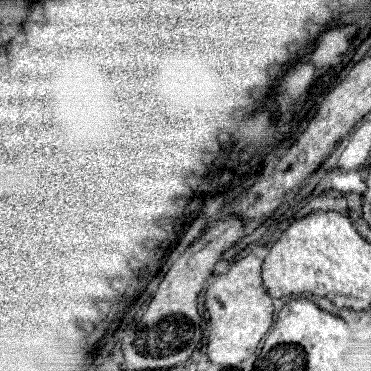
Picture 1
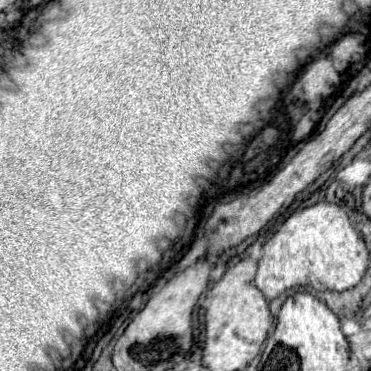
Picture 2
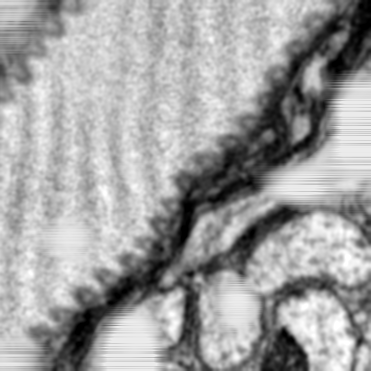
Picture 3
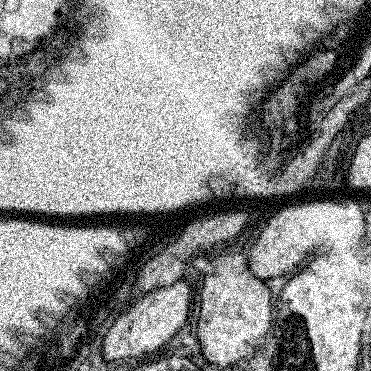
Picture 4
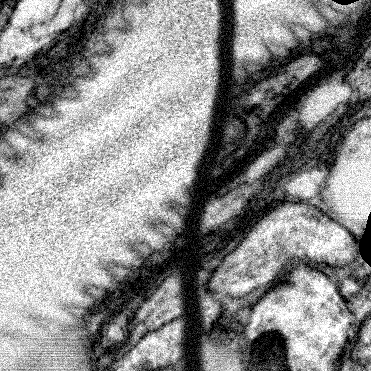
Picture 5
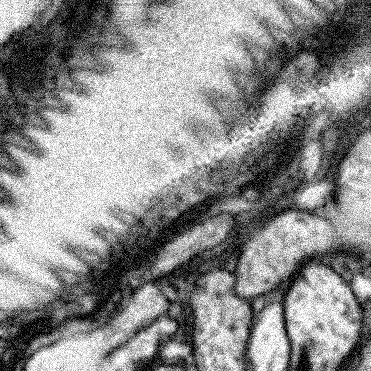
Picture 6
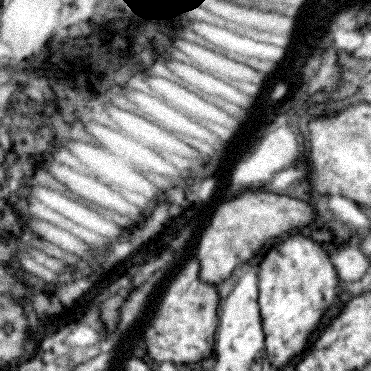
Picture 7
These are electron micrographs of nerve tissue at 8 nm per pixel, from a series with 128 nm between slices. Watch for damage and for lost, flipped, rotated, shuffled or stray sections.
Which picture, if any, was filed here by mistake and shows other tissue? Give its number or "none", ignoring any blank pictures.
none

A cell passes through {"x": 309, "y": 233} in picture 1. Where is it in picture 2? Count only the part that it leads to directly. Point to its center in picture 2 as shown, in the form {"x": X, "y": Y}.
{"x": 315, "y": 244}

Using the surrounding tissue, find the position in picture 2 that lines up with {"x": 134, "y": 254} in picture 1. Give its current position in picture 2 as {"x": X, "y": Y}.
{"x": 145, "y": 256}

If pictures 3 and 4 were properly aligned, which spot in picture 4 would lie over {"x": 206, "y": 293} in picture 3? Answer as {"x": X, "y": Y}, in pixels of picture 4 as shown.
{"x": 216, "y": 277}

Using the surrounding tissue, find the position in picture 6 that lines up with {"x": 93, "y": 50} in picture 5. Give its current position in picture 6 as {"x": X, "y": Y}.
{"x": 53, "y": 54}

